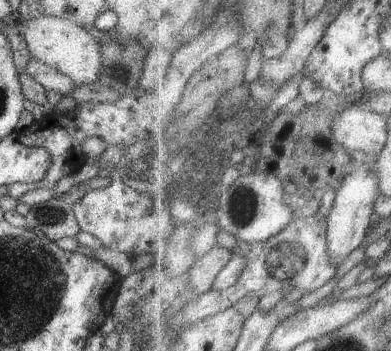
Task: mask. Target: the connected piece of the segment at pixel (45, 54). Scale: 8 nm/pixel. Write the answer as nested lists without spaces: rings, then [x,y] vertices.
[[[39,16],[38,18],[28,19],[22,22],[16,19],[18,25],[18,31],[27,48],[31,53],[31,56],[47,66],[54,67],[55,70],[65,74],[65,76],[71,78],[75,83],[93,84],[99,81],[99,76],[103,74],[103,56],[101,56],[101,43],[91,37],[90,30],[77,26],[77,24],[65,21],[58,17],[53,16]]]

